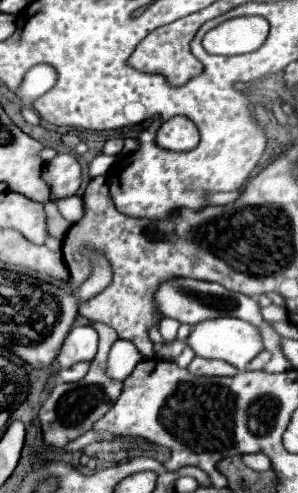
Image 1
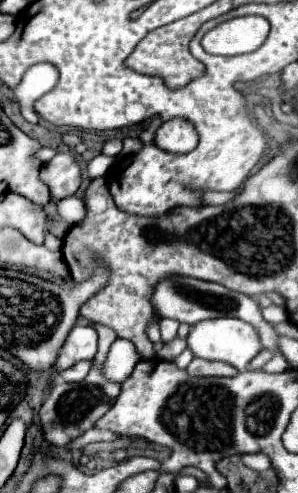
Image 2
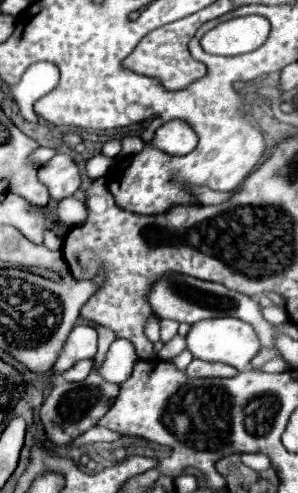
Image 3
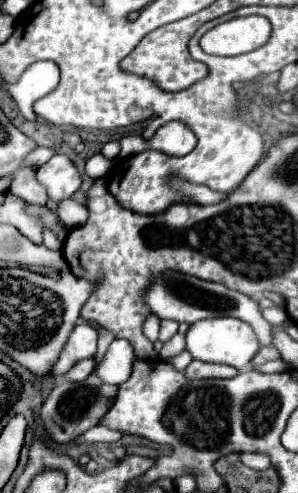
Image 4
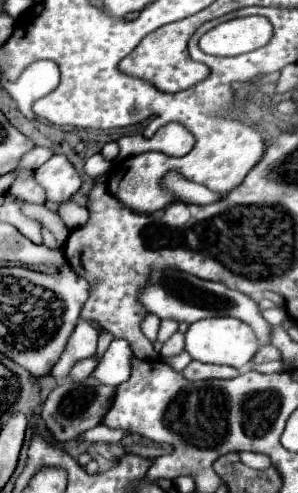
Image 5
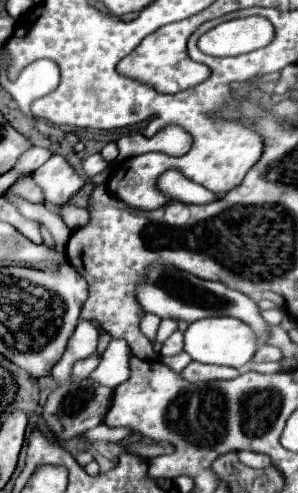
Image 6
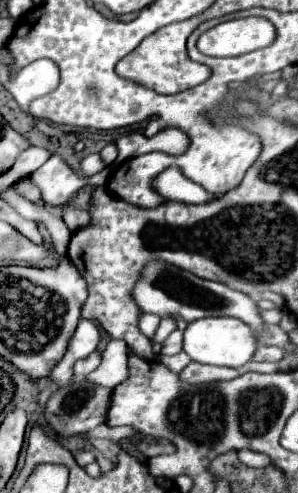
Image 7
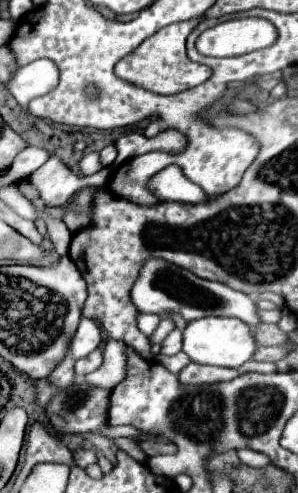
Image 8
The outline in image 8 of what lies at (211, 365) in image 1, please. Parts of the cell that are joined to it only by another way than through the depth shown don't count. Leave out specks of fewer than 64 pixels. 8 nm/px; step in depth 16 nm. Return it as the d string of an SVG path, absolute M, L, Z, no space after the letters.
M190 362L180 374L178 380L184 384L192 386L202 386L202 384L218 384L218 382L228 382L234 380L240 372L234 368L218 368L218 366L202 366Z

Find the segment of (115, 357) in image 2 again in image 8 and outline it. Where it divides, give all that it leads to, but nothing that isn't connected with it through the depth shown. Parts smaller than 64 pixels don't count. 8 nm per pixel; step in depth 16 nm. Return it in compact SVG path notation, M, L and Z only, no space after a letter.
M109 340L104 348L104 362L101 372L92 372L86 376L86 384L94 388L114 388L124 380L124 344Z

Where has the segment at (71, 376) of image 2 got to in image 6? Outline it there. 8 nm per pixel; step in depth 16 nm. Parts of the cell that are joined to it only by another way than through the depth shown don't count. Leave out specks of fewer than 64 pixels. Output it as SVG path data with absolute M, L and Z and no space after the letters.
M96 352L96 354L92 354L92 356L84 358L84 360L78 360L78 362L74 364L72 376L74 376L74 378L86 378L92 370L96 370L96 368L98 368L98 364L96 364L96 356L100 356L100 354Z

